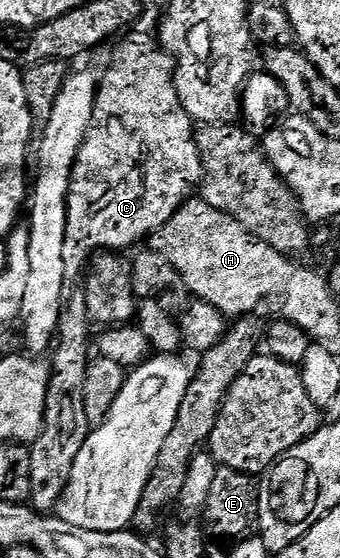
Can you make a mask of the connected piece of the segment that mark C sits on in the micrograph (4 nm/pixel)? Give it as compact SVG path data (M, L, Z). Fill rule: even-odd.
M126 33L124 37L125 39L122 40L121 43L118 44L117 47L113 50L113 58L117 62L121 62L117 66L118 74L117 78L121 81L121 114L104 114L101 111L101 108L94 109L93 118L89 121L89 130L85 133L85 139L83 140L81 147L79 148L79 152L77 153L77 159L75 160L75 164L73 165L73 179L69 182L69 195L67 196L67 226L65 228L65 239L63 240L63 296L61 297L61 311L59 312L59 320L57 324L57 331L55 333L55 345L52 347L51 355L53 354L53 358L51 357L51 369L49 372L49 387L47 388L47 400L45 401L45 415L43 416L43 428L39 432L39 436L36 440L29 446L29 451L31 452L31 496L29 497L29 502L31 503L34 510L38 512L53 512L56 511L57 504L60 501L61 497L64 496L64 489L67 488L68 484L68 477L71 476L71 468L75 462L75 456L79 452L80 448L83 447L83 442L87 440L90 431L91 431L91 423L87 420L87 412L83 412L83 380L87 380L87 368L89 367L89 363L91 361L91 334L89 338L89 326L91 327L91 319L89 317L89 313L87 312L87 296L85 295L85 276L87 273L87 267L91 261L91 256L98 253L98 252L125 252L125 249L128 246L136 247L138 244L136 242L141 242L148 239L154 231L158 230L160 226L163 224L167 224L167 220L171 220L171 216L175 216L175 212L177 209L180 208L185 201L198 189L200 180L201 180L201 157L199 156L199 152L197 151L197 143L195 141L195 123L192 118L187 116L187 112L181 107L181 101L177 96L177 89L175 88L175 84L173 83L173 59L169 57L169 54L166 53L165 50L161 49L160 41L156 37L153 38L149 34L129 34Z

